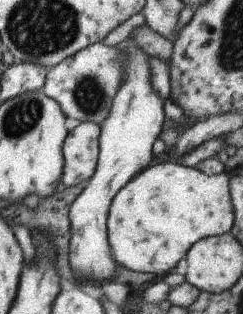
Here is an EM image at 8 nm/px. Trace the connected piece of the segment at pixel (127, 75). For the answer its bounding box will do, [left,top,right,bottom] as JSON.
[67,37,165,297]

